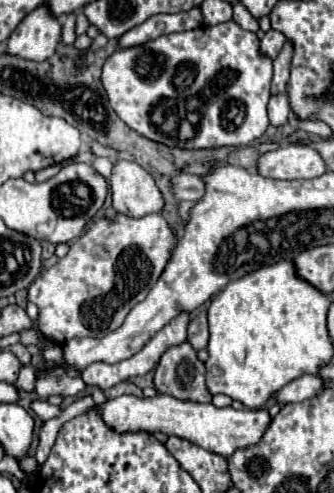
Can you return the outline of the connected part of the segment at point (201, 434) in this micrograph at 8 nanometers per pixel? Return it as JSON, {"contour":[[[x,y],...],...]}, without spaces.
{"contour":[[[123,395],[101,405],[101,415],[105,423],[109,423],[109,427],[113,427],[115,431],[149,431],[149,433],[161,431],[165,435],[187,439],[223,457],[231,457],[237,449],[257,445],[271,423],[271,415],[267,409],[261,411],[233,409],[233,407],[217,409],[211,403],[185,403],[169,395],[155,395],[151,399]]]}

